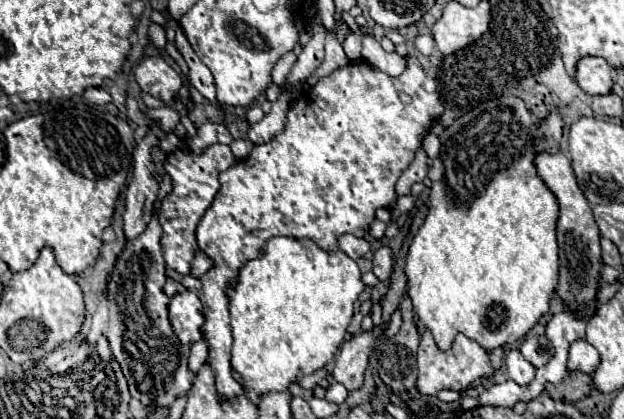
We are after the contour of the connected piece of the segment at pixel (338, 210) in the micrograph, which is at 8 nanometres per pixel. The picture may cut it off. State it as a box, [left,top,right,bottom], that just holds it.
[197,55,445,401]

